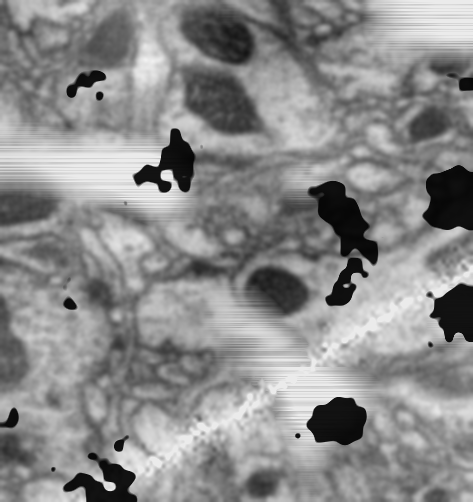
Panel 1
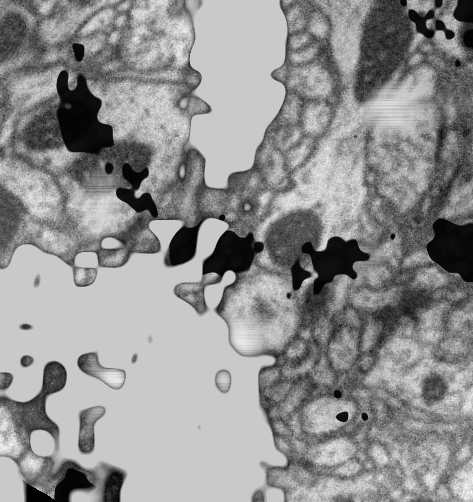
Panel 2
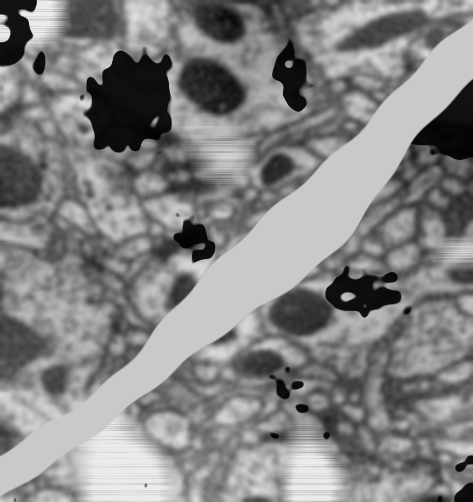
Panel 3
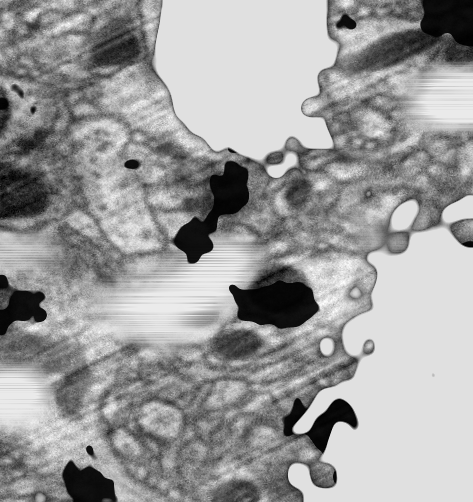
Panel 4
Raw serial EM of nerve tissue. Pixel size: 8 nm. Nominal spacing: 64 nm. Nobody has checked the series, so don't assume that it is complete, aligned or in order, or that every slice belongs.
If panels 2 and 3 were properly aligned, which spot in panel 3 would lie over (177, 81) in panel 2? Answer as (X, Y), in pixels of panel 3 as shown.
(317, 80)

